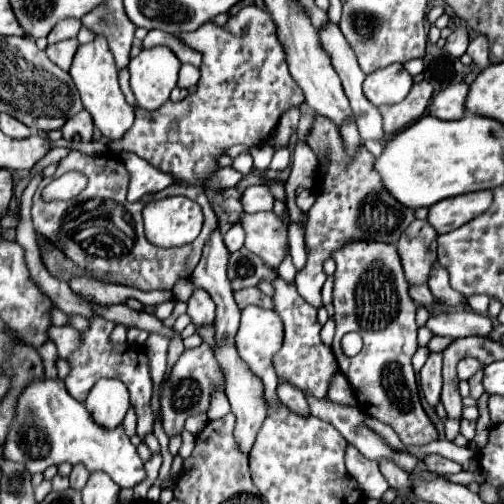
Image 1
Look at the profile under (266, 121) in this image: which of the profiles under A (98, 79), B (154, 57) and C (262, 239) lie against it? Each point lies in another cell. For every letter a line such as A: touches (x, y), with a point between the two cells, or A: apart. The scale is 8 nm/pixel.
A: touches (126, 131)
B: touches (154, 109)
C: apart

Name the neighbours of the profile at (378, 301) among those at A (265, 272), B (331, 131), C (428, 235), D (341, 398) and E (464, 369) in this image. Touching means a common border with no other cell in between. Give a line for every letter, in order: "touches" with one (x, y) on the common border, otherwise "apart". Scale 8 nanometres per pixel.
A: apart
B: touches (363, 239)
C: touches (401, 265)
D: touches (349, 385)
E: apart

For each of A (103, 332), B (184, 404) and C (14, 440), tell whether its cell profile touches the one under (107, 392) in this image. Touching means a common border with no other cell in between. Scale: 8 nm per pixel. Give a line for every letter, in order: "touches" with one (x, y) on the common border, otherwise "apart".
A: touches (114, 378)
B: apart
C: touches (98, 422)

